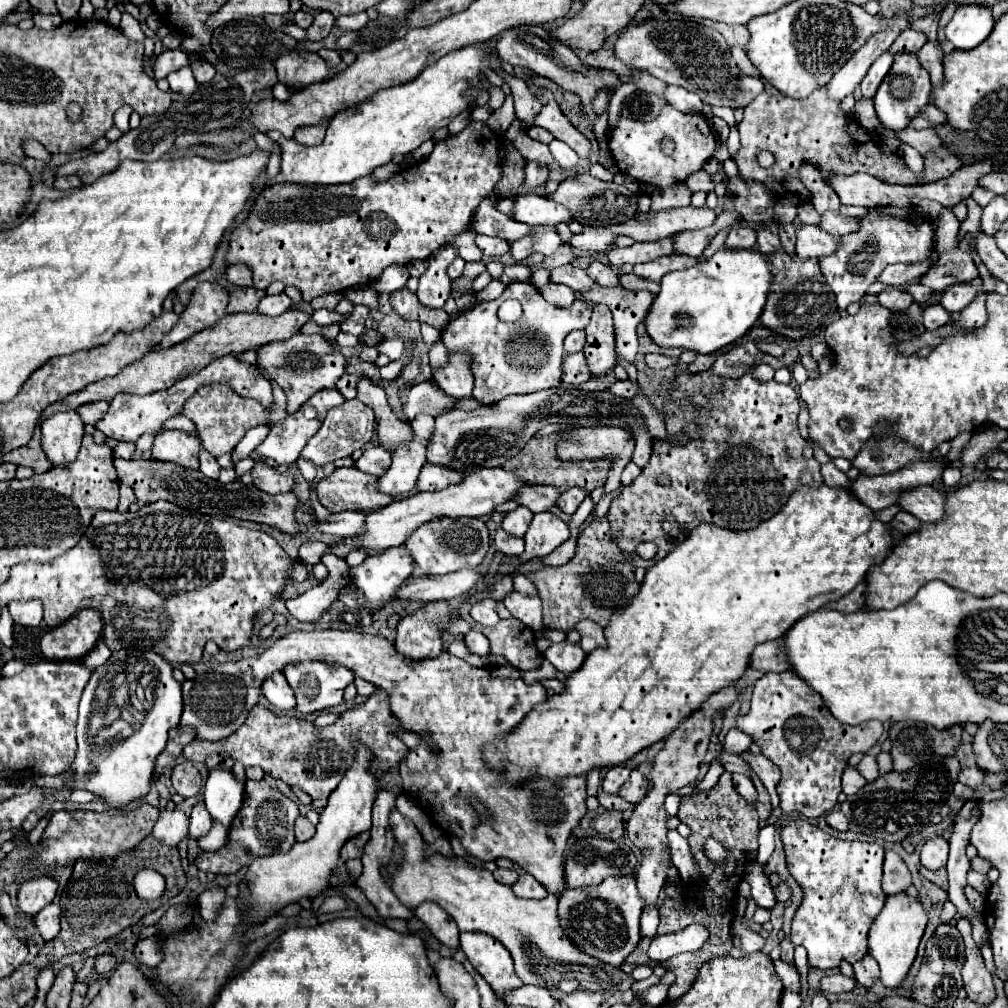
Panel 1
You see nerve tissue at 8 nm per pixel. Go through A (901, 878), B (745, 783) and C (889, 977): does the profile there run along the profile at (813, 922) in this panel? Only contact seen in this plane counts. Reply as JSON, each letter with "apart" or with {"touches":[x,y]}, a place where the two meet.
{"A":{"touches":[882,874]},"B":"apart","C":{"touches":[873,922]}}

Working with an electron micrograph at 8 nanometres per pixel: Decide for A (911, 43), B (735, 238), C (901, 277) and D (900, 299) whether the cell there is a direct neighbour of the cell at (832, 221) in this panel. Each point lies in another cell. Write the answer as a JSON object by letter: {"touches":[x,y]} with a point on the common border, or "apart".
{"A":"apart","B":"apart","C":"apart","D":"apart"}

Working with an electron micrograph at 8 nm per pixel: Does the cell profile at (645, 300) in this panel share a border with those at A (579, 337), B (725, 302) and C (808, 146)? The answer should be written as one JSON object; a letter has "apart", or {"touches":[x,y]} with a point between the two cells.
{"A":"apart","B":{"touches":[649,309]},"C":"apart"}

